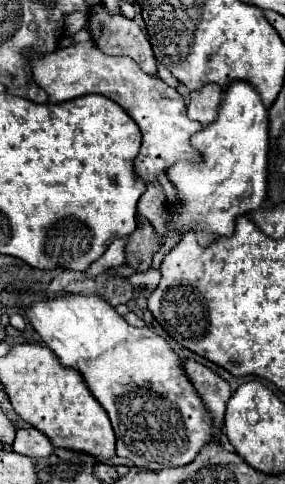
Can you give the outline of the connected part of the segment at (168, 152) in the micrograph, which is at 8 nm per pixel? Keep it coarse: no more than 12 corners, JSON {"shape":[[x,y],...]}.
{"shape":[[92,40],[28,56],[52,104],[102,94],[142,132],[136,174],[194,162],[184,98]]}

